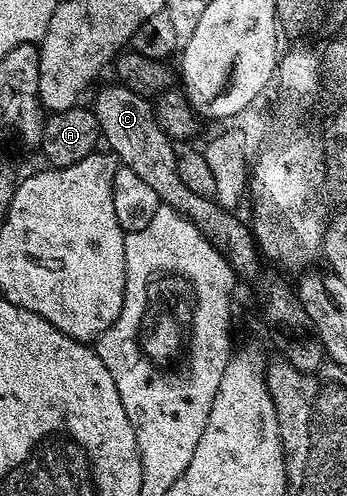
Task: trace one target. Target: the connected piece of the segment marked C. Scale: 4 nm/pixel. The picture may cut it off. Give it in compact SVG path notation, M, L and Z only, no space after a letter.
M112 82L112 84L104 87L97 94L94 103L92 103L92 109L97 118L99 133L105 145L107 142L109 145L107 147L111 150L111 153L114 154L123 165L132 168L138 176L143 177L143 179L155 189L159 203L179 211L190 221L196 223L199 229L205 231L209 237L212 237L224 251L230 261L230 265L241 279L242 277L248 280L258 279L262 272L262 266L260 264L261 257L256 247L251 227L247 223L246 225L242 224L236 217L232 216L234 214L231 211L222 208L215 199L197 195L196 192L192 191L192 188L180 178L177 162L178 154L176 149L174 150L173 148L175 145L170 137L166 135L161 125L156 121L155 109L151 101L145 95L138 94L119 82Z

